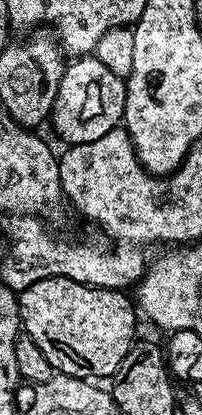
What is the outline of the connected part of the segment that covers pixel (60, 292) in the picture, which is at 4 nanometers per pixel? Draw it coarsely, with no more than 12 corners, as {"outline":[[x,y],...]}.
{"outline":[[42,278],[20,323],[59,375],[112,378],[138,336],[123,291]]}

